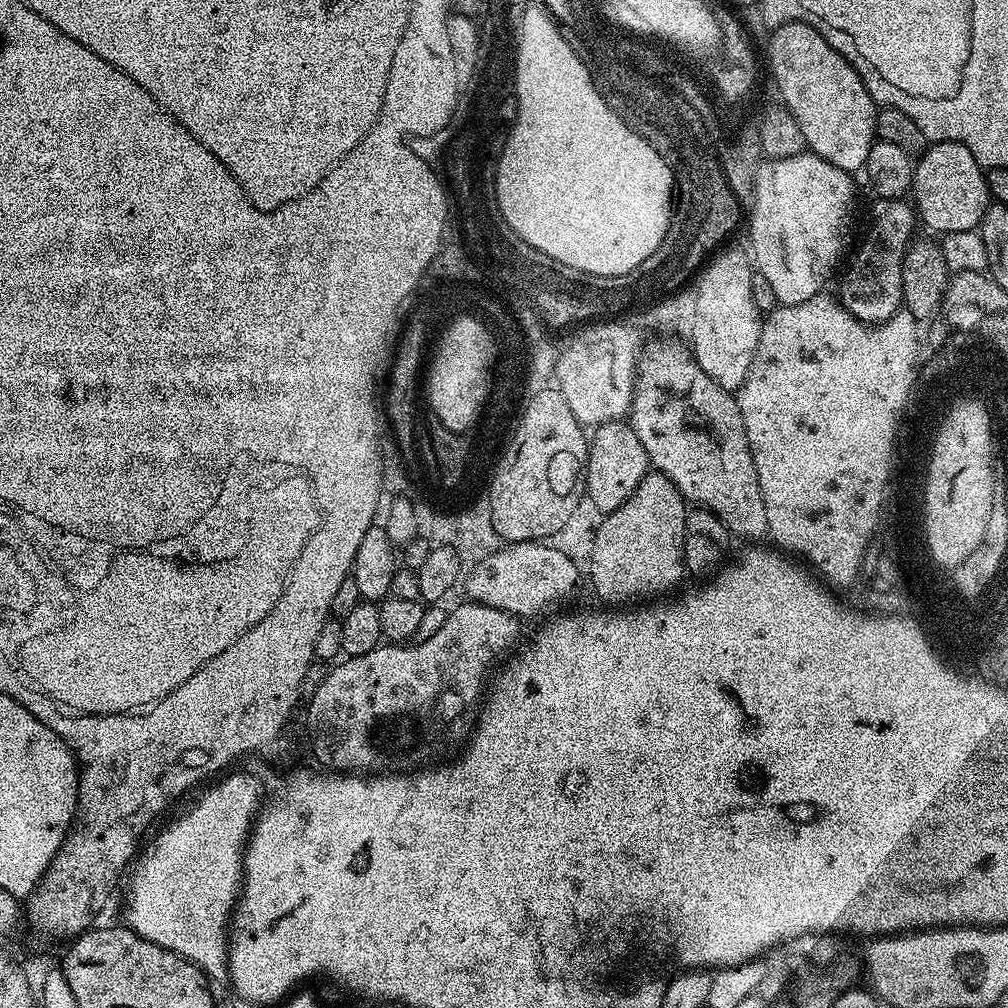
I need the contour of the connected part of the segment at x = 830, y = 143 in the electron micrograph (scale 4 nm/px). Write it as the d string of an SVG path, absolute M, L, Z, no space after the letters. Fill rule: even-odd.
M789 20L787 24L777 24L771 29L772 37L766 40L771 76L777 80L779 89L787 99L789 110L797 120L807 151L826 158L834 166L856 174L865 167L876 135L876 113L878 105L866 90L858 70L822 38L822 34L813 24L804 24L800 20Z

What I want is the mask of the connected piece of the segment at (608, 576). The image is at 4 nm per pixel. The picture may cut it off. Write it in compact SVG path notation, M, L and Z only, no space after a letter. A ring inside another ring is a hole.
M655 470L649 471L648 475L644 476L642 482L638 484L638 490L634 490L634 494L630 498L626 498L626 502L622 506L618 506L618 510L607 513L603 517L604 520L596 528L596 537L592 540L592 552L590 548L590 559L586 564L586 572L592 575L592 588L596 591L596 596L600 600L605 600L605 605L608 606L628 606L636 600L639 596L648 596L644 598L656 598L659 592L668 592L671 588L676 588L680 584L680 579L685 579L686 569L684 567L684 531L686 530L686 518L688 517L690 508L686 503L682 493L677 490L670 478L666 478Z

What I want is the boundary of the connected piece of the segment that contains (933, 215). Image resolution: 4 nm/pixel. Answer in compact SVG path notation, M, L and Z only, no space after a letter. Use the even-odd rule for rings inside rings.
M949 140L932 144L914 165L915 180L911 191L916 194L914 211L923 227L925 224L930 231L939 234L979 229L990 203L988 178L966 146Z

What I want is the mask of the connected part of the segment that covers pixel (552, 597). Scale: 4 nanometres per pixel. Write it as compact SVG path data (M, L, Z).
M531 541L526 546L499 552L486 560L478 570L467 575L466 592L473 603L502 609L520 618L530 618L570 597L580 578L574 564L568 562L570 554L556 554L551 544Z

